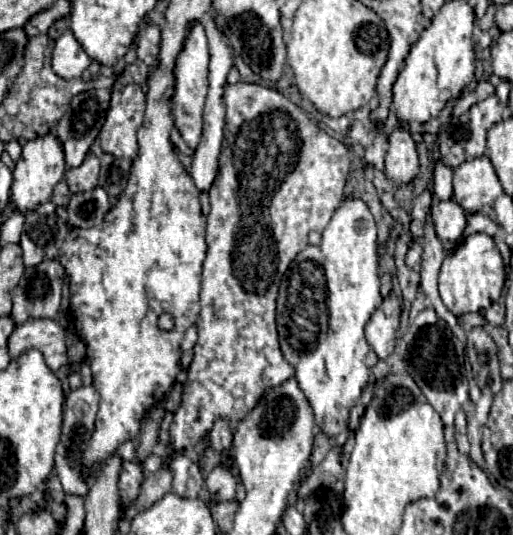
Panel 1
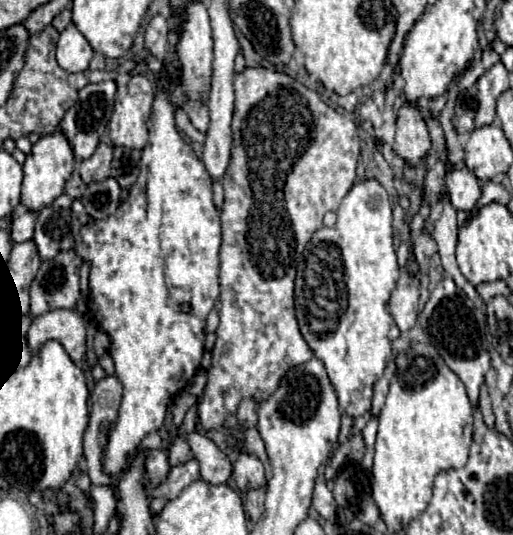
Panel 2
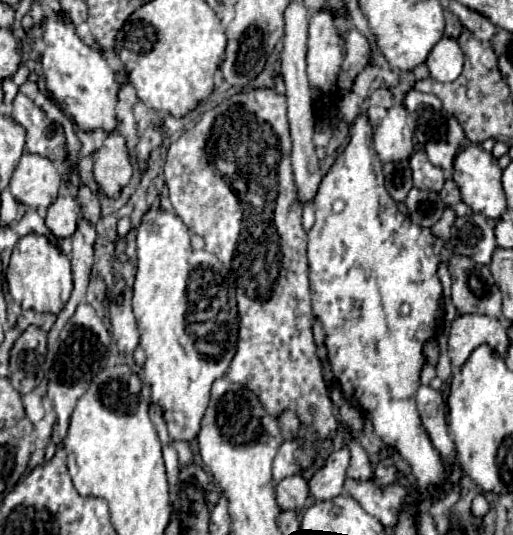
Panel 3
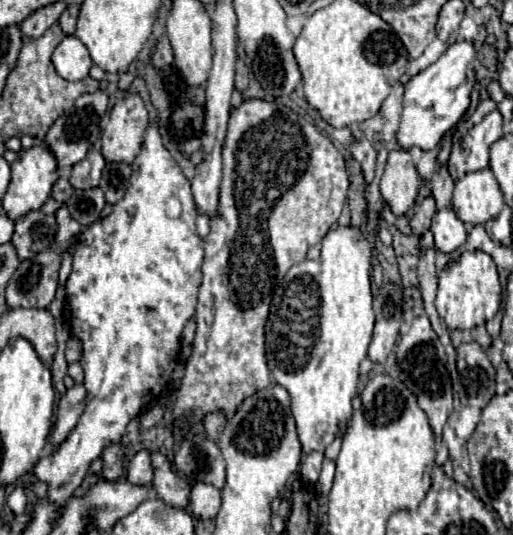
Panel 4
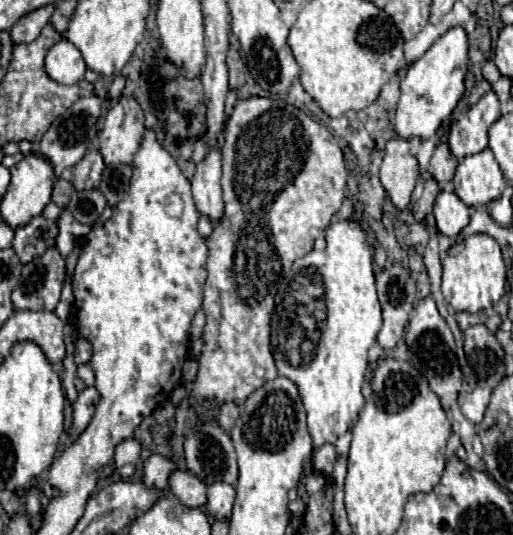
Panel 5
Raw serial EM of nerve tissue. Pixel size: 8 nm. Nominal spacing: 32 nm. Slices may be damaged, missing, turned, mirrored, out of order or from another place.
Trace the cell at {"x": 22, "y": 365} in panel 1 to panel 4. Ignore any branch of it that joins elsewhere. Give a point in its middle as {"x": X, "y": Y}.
{"x": 2, "y": 419}

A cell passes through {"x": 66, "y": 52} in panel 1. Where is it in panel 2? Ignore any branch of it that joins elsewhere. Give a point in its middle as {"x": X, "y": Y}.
{"x": 73, "y": 53}

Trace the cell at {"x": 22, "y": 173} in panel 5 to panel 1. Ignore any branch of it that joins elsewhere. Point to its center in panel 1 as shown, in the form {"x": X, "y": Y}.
{"x": 40, "y": 170}

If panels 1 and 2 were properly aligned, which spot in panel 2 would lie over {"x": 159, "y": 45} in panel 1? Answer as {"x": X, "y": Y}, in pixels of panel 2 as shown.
{"x": 163, "y": 32}

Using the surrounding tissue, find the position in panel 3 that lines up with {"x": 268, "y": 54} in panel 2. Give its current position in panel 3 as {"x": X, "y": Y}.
{"x": 250, "y": 72}

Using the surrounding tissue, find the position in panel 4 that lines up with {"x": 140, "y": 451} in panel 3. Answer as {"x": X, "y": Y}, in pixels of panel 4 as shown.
{"x": 359, "y": 463}

